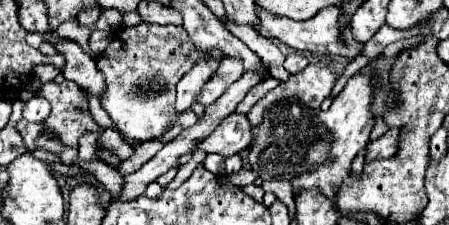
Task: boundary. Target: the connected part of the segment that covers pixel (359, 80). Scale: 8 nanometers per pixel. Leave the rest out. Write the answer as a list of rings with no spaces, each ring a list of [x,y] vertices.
[[[366,65],[364,69],[360,69],[348,83],[346,87],[340,91],[338,97],[334,97],[332,105],[328,111],[320,111],[320,121],[332,131],[334,135],[334,141],[332,141],[332,149],[330,149],[330,161],[326,161],[324,165],[320,165],[320,169],[316,171],[310,171],[310,173],[304,173],[296,179],[292,179],[292,187],[294,187],[294,193],[302,187],[320,187],[320,191],[332,201],[336,203],[336,195],[332,191],[334,185],[340,185],[342,179],[346,175],[350,175],[350,165],[356,157],[356,153],[368,143],[368,137],[370,137],[370,131],[374,129],[376,125],[376,117],[370,109],[372,105],[372,93],[374,93],[374,73],[372,73],[372,65]]]

